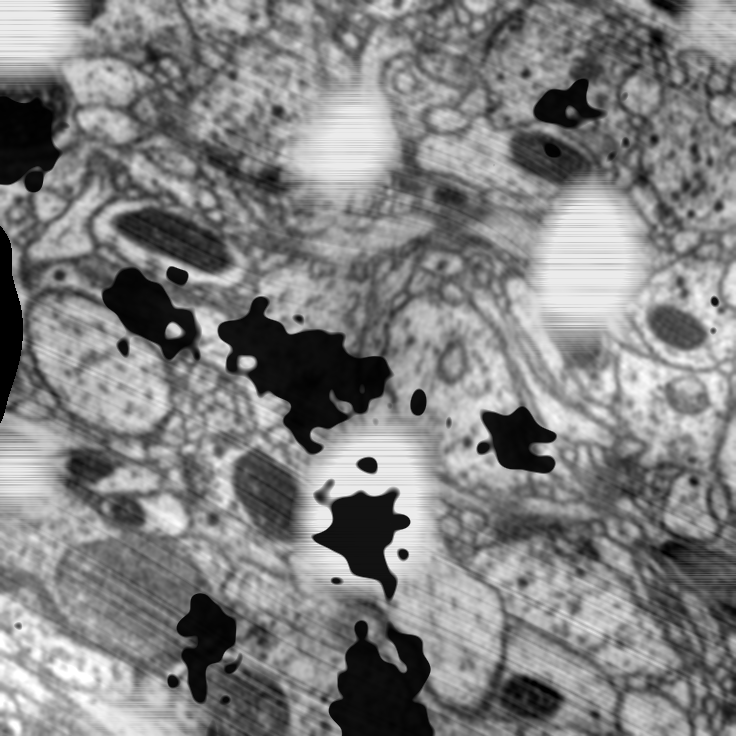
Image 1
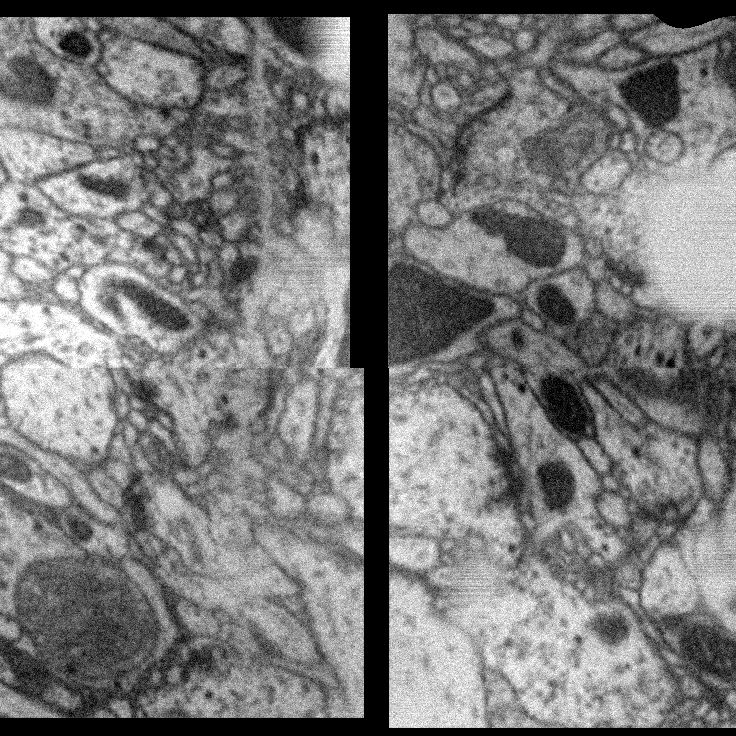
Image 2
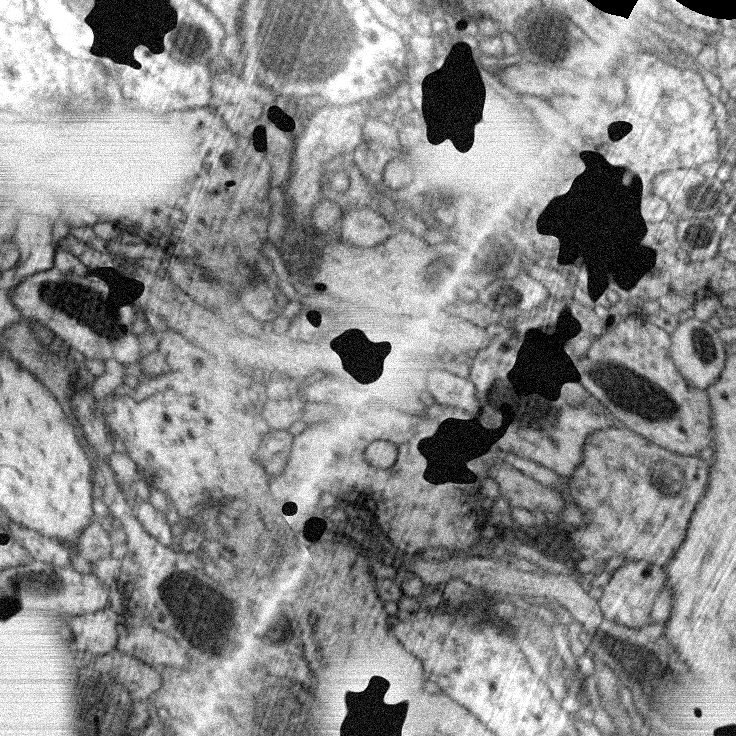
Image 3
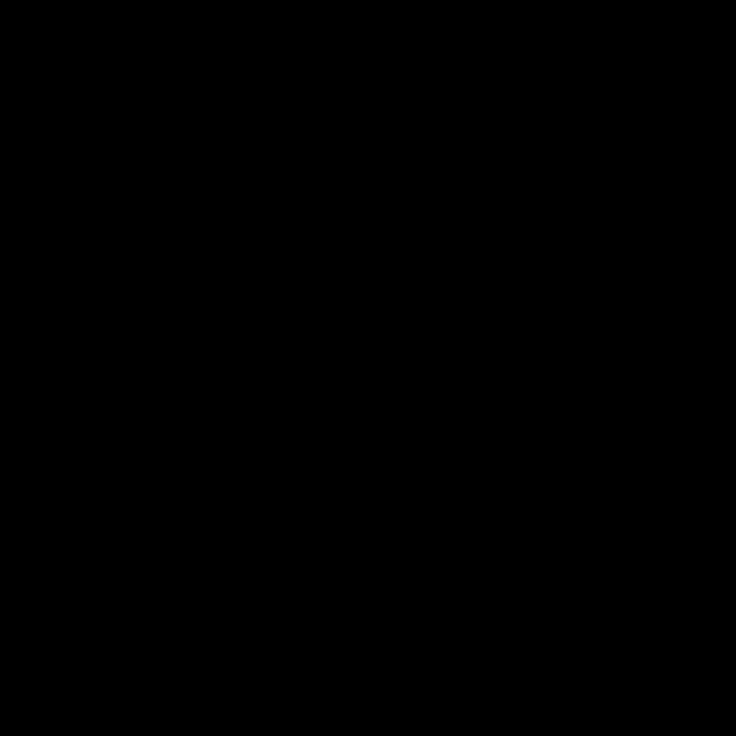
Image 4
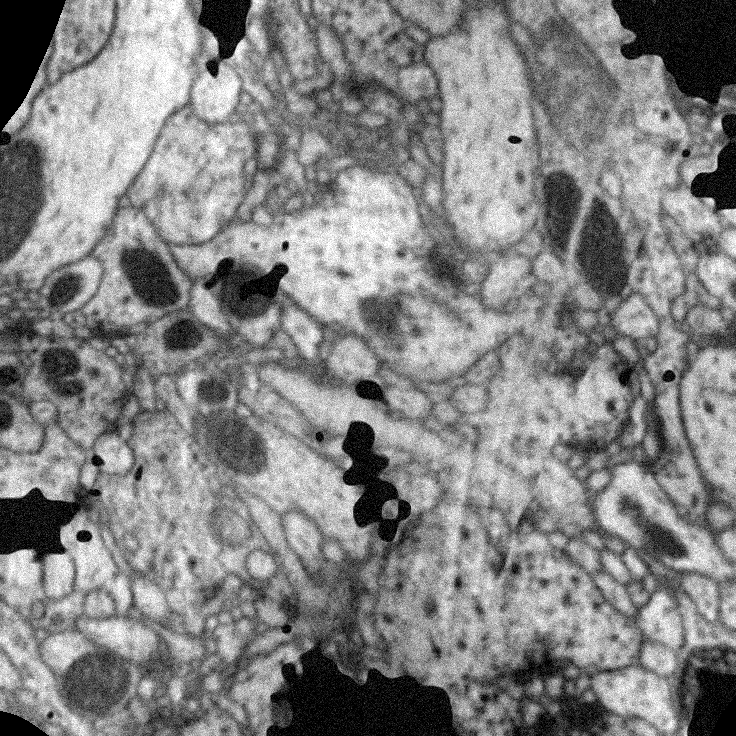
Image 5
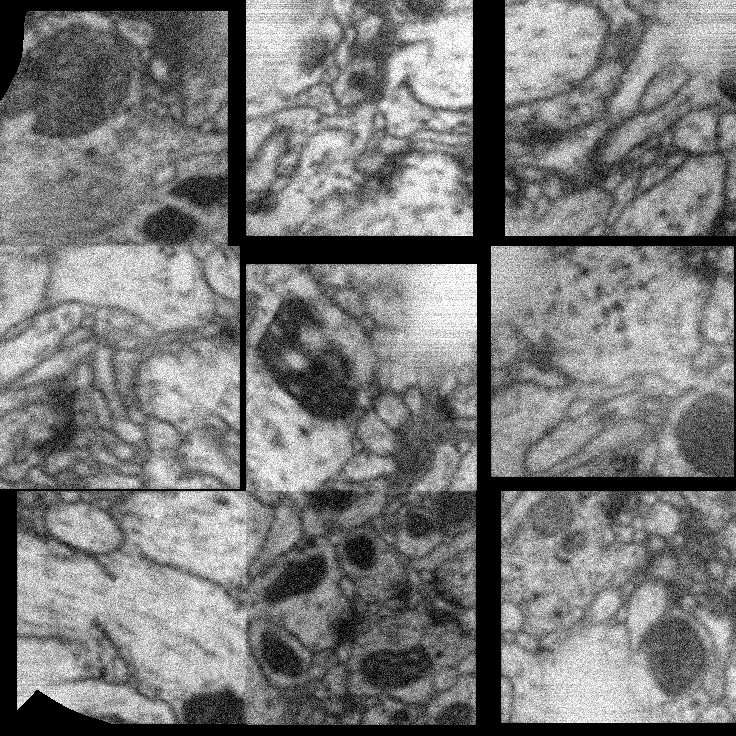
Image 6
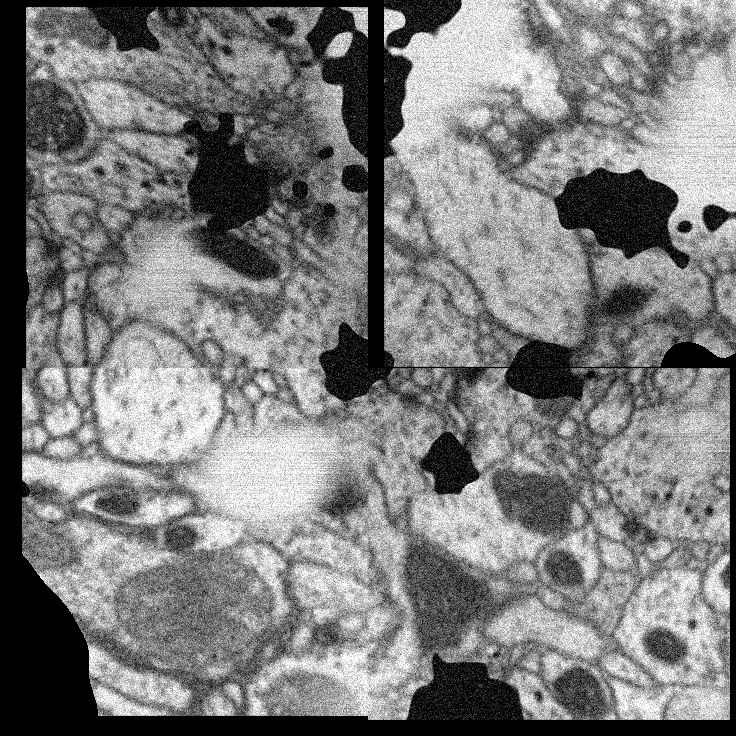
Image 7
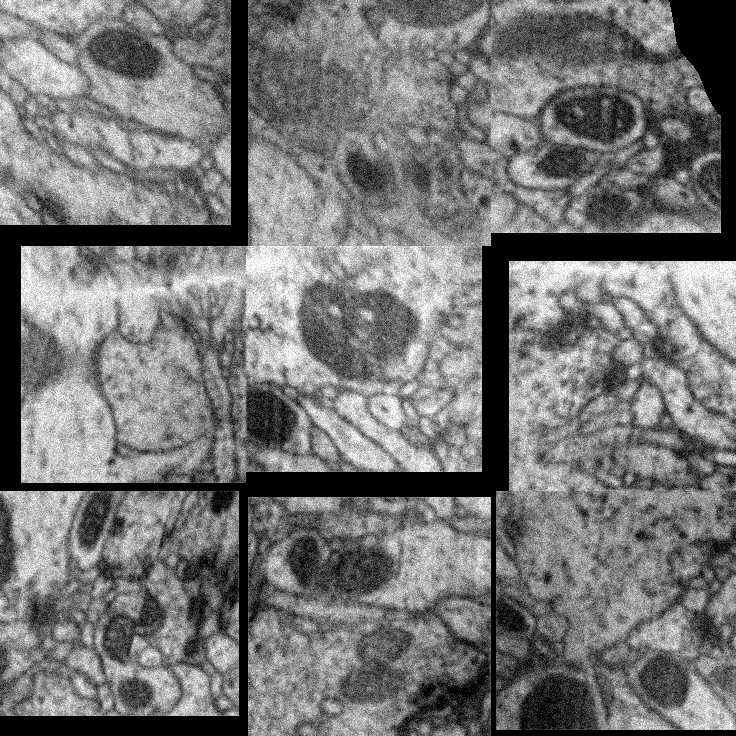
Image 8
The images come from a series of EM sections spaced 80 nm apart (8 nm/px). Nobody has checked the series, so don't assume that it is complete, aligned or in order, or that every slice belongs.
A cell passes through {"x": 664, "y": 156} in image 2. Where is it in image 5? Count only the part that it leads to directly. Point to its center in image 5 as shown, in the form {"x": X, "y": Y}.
{"x": 79, "y": 378}

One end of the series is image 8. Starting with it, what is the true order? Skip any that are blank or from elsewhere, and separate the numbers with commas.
8, 6, 5, 3, 1, 7, 2

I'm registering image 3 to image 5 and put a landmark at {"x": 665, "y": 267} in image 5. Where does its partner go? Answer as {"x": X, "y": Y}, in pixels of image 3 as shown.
{"x": 143, "y": 580}

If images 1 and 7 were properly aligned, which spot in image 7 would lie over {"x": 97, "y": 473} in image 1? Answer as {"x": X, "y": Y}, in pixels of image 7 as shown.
{"x": 139, "y": 504}

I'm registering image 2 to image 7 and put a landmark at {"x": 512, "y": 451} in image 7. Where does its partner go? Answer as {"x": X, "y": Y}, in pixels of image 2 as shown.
{"x": 503, "y": 198}

